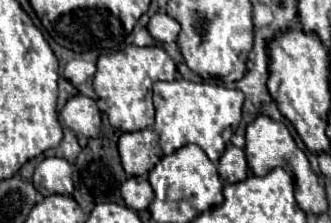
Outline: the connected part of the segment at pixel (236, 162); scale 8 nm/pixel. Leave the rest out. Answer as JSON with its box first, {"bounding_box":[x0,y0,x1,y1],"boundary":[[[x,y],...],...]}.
{"bounding_box":[219,143,247,183],"boundary":[[[229,143],[223,157],[219,159],[219,175],[221,175],[223,183],[239,183],[239,181],[243,181],[247,177],[245,151]]]}

